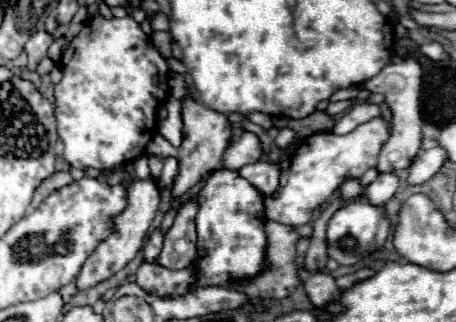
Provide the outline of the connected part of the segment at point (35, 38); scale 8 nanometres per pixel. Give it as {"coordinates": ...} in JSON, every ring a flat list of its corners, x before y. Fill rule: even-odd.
{"coordinates":[[37,31,29,37,25,45,25,51,29,55,29,63,27,63,29,69,37,69,39,61,47,55,47,49,51,43,53,43,53,33,47,33,47,31]]}

